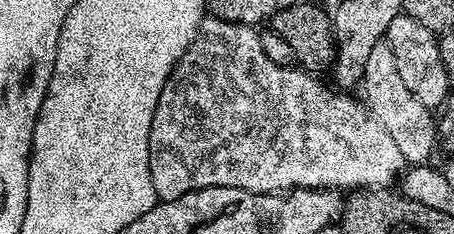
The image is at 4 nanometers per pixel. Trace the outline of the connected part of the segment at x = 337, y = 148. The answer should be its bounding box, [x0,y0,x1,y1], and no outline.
[149,17,407,200]

